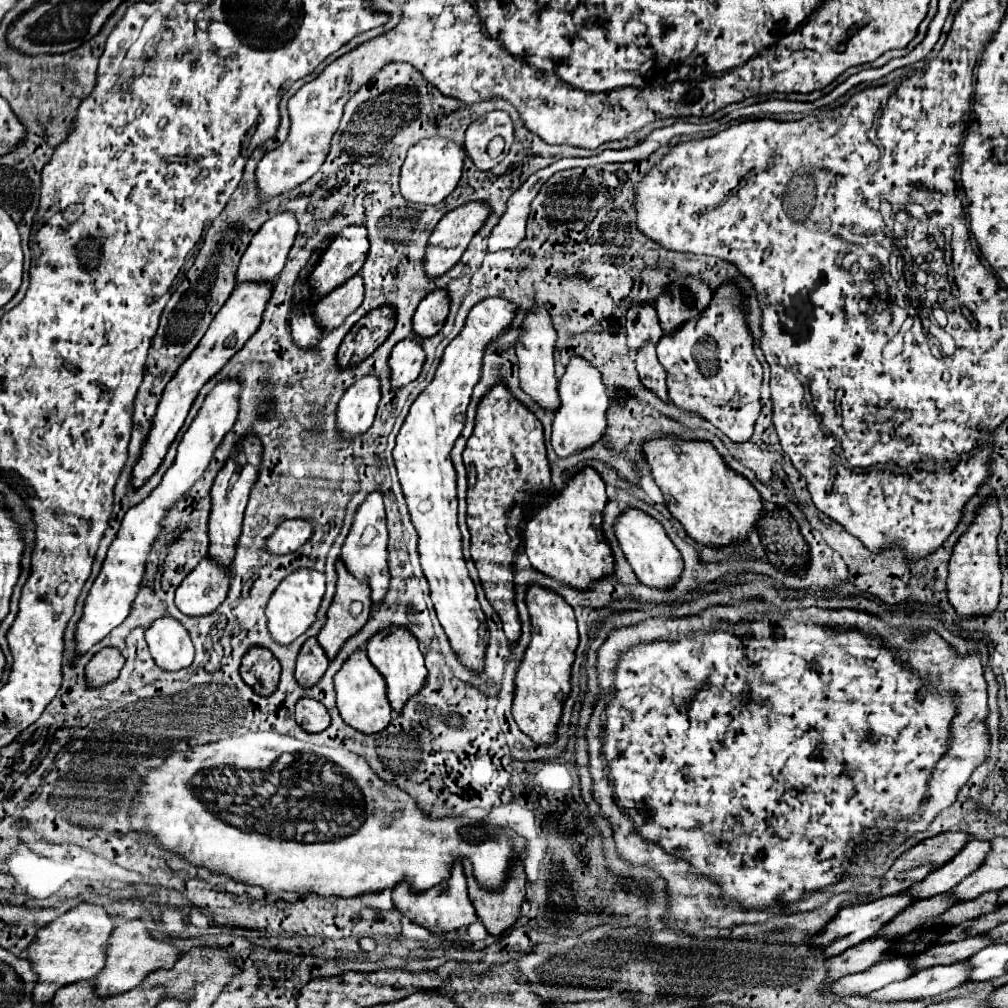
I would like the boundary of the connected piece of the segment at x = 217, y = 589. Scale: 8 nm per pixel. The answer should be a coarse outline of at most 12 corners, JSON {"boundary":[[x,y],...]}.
{"boundary":[[211,556],[179,584],[175,606],[211,614],[225,600],[231,568]]}

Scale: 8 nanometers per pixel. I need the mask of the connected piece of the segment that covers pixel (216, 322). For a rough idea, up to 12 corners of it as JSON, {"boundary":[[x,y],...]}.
{"boundary":[[239,284],[165,386],[133,470],[161,464],[195,396],[259,328],[271,284]]}

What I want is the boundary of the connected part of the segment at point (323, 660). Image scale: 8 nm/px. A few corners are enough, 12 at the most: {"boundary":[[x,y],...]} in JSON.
{"boundary":[[307,638],[297,656],[295,678],[313,686],[327,670],[317,638]]}

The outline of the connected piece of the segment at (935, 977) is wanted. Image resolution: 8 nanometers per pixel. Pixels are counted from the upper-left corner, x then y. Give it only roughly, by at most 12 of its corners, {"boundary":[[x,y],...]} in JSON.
{"boundary":[[969,960],[931,966],[871,992],[875,1000],[919,1000],[967,980]]}

